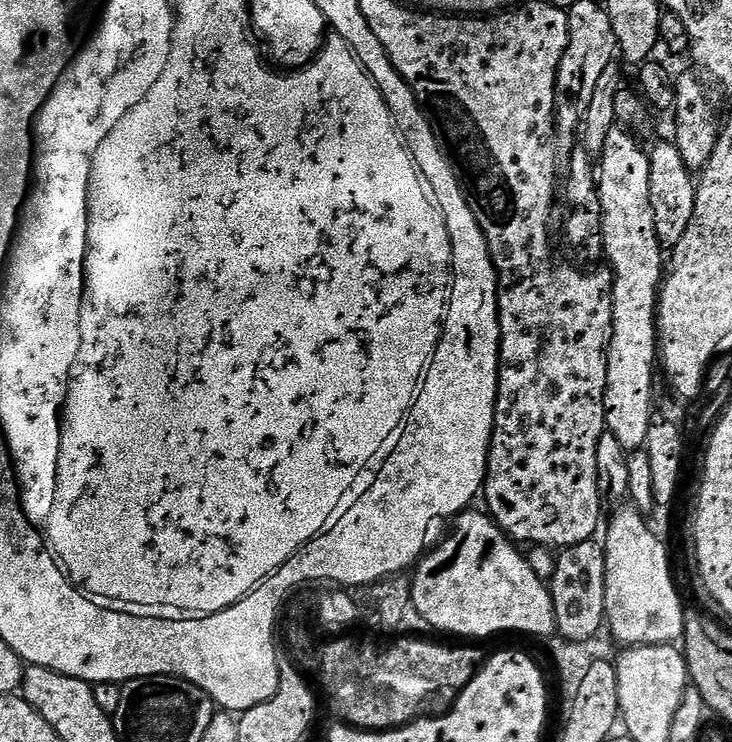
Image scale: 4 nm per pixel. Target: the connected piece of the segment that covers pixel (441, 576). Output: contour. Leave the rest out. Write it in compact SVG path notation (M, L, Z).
M470 508L459 515L457 515L451 524L453 524L448 538L436 549L431 549L428 553L417 561L413 574L411 575L411 607L414 612L418 612L419 616L430 626L450 634L458 636L466 636L468 638L486 638L494 634L502 632L524 632L534 636L544 636L543 638L553 637L556 631L556 615L554 614L553 598L551 589L547 586L545 581L542 581L531 570L527 557L517 548L517 545L509 540L508 536L497 526L496 521L493 520L487 513L483 511L474 512Z

